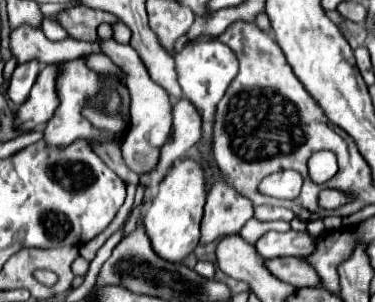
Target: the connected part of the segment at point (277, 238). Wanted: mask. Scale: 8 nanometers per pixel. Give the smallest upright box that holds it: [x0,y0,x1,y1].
[255,232,313,258]

